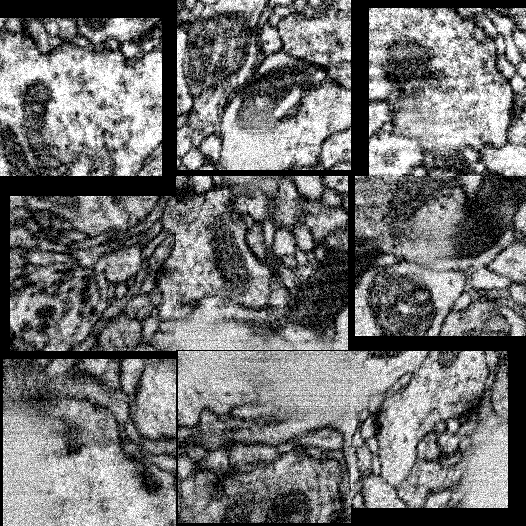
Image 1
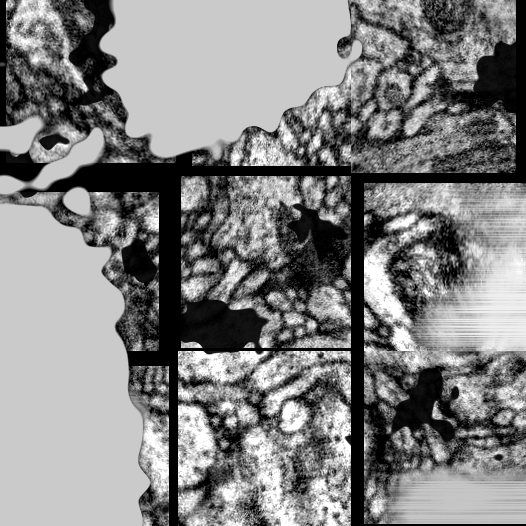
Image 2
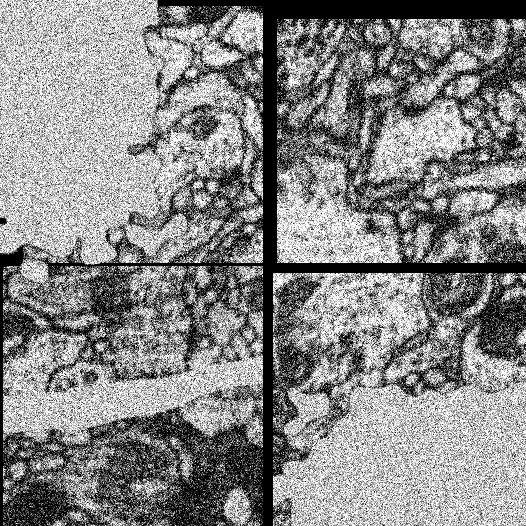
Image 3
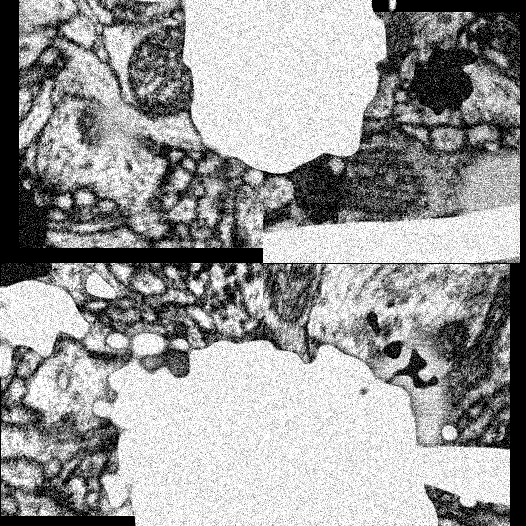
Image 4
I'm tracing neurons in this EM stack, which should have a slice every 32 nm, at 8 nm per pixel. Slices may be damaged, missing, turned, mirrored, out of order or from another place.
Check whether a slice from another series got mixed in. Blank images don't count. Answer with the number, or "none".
none

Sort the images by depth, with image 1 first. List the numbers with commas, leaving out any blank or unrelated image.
1, 3, 4, 2

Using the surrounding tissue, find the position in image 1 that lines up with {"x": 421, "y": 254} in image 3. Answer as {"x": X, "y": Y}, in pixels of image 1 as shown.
{"x": 203, "y": 504}

